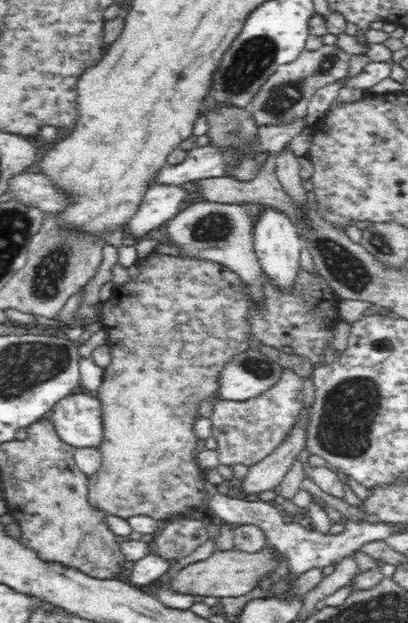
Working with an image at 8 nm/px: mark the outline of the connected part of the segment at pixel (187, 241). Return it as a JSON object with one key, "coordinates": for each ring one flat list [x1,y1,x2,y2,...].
{"coordinates":[[198,201,182,209,176,217,164,225,162,231,168,235,166,241,170,247,178,249,180,258,202,260,216,263,228,268,232,274,240,278,248,287,251,297,262,305,262,269,253,245,252,217,248,214,246,205,228,205]]}

